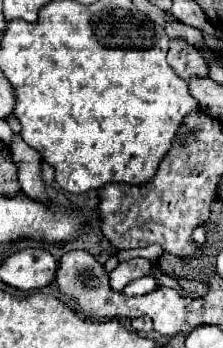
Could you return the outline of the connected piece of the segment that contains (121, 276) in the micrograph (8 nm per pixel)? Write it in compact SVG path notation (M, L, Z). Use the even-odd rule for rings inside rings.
M129 259L119 263L111 275L109 275L109 283L113 289L123 289L127 283L131 283L133 279L139 279L143 275L149 275L151 271L151 263L149 259Z

